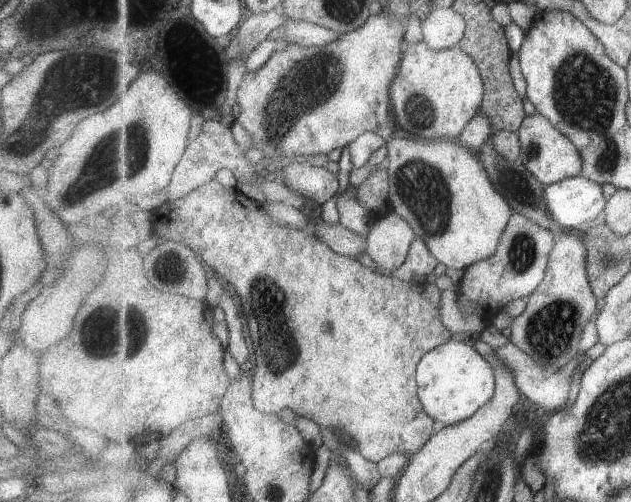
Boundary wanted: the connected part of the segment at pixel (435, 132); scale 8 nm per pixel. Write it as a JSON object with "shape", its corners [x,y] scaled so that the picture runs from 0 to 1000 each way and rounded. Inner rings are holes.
{"shape":[[[670,78],[642,96],[631,157],[624,161],[621,185],[623,225],[637,267],[685,279],[724,279],[735,265],[739,249],[762,221],[769,191],[769,163],[756,124],[745,108],[735,106],[726,90],[713,98],[681,98]]]}

